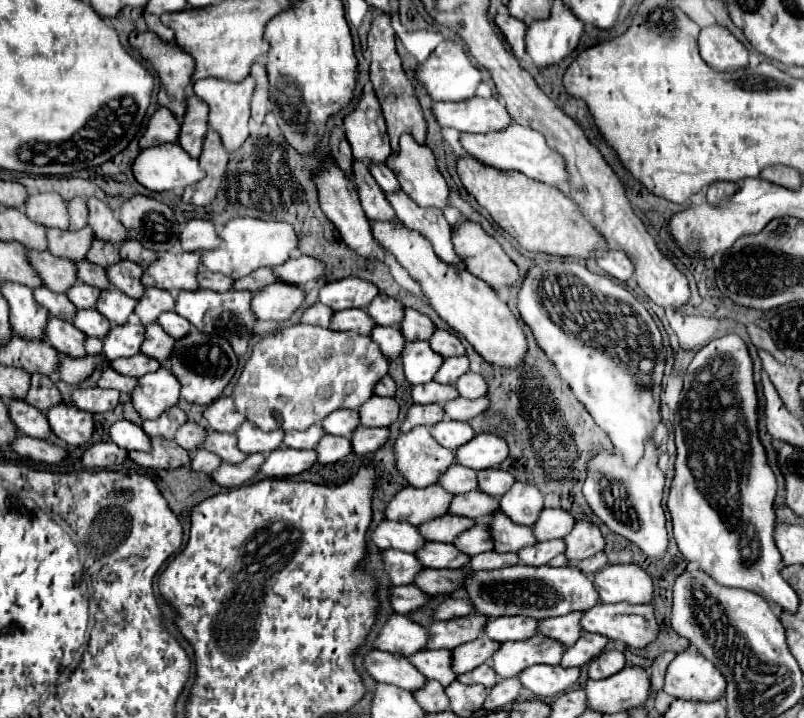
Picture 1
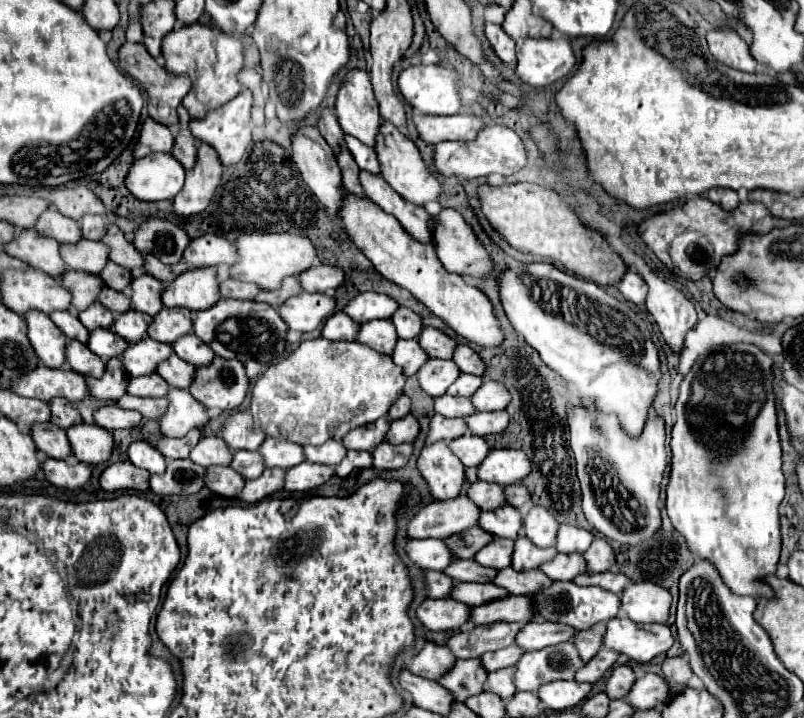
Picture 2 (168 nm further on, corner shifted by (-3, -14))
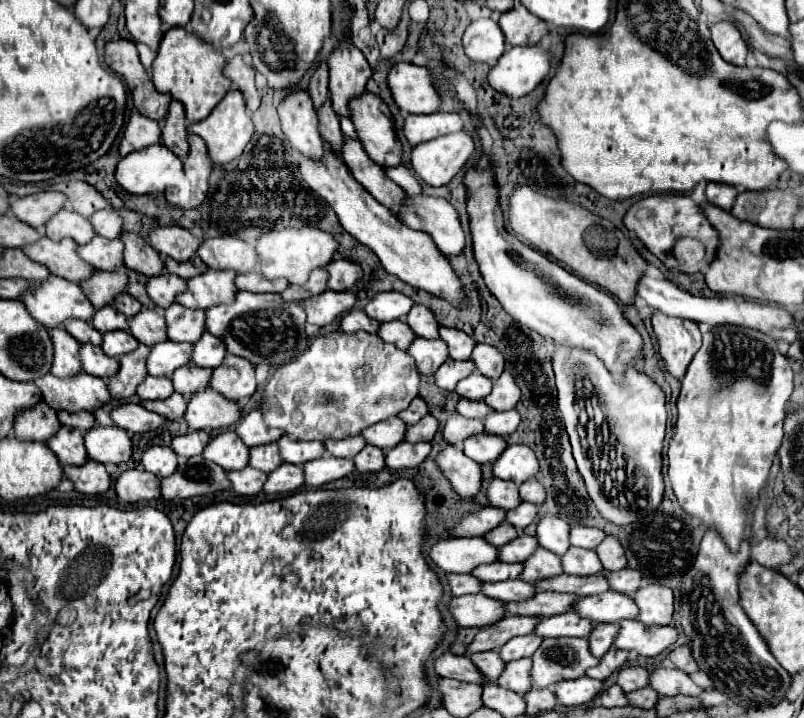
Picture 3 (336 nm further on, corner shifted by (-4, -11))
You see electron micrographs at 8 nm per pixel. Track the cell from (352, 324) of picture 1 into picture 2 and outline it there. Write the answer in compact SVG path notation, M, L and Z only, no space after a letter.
M372 320L362 324L356 340L382 354L392 354L398 334L394 334L394 324L390 320Z

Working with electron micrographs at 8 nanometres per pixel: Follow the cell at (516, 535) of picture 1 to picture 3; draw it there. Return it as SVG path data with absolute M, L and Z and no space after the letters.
M539 547L529 559L523 561L523 571L521 571L521 577L523 581L527 583L535 583L537 579L545 579L545 577L553 577L553 575L559 575L563 569L561 569L561 559L559 555Z

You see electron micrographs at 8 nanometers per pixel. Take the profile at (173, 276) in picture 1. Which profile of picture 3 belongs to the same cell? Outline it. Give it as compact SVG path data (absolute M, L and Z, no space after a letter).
M207 269L187 281L187 289L177 295L177 303L189 309L207 309L235 299L235 271Z

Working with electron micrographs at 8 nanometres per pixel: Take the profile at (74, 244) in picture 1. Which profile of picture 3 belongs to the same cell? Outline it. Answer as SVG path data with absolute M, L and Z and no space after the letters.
M95 235L87 245L77 247L77 255L93 269L117 271L123 267L123 241Z

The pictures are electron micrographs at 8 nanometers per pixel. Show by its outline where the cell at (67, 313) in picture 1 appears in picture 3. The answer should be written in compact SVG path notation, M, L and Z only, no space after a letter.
M67 319L63 323L63 329L67 329L79 343L93 343L93 345L101 345L103 335L99 331L95 331L95 327L91 327L91 323L81 321L81 319Z

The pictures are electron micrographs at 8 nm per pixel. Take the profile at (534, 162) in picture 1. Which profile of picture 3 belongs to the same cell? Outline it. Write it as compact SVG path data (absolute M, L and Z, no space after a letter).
M451 133L427 143L419 143L411 151L413 171L433 187L447 185L465 165L477 157L475 139L465 133Z

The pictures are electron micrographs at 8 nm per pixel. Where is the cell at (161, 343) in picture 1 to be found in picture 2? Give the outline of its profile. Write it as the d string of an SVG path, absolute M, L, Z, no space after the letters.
M172 354L168 360L164 360L158 366L158 374L172 386L172 388L180 388L186 390L190 384L190 378L194 378L194 366L184 362L182 358L178 358L176 354Z

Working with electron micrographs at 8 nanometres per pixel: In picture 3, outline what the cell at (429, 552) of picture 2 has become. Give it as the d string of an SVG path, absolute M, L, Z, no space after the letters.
M483 537L441 539L431 547L429 557L447 573L471 573L479 563L497 561L497 547L487 545Z

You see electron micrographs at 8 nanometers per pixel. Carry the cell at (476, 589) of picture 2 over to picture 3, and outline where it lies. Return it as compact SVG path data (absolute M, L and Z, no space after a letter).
M515 579L515 581L501 581L501 583L481 583L481 593L497 601L509 603L509 601L529 599L535 593L535 587L531 583Z

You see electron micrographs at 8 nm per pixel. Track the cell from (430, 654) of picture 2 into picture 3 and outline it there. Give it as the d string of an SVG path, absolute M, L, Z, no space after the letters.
M443 653L433 661L435 673L439 677L447 679L457 679L465 683L481 683L483 675L473 667L471 659L467 655L453 655L453 653Z

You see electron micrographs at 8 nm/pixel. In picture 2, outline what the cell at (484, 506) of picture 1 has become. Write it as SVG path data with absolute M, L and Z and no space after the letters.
M502 506L498 510L486 510L480 514L480 526L500 538L516 538L522 528L522 516L514 506Z

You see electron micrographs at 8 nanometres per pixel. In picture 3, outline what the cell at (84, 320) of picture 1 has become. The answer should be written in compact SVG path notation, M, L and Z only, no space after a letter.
M111 331L111 333L103 335L101 349L109 357L121 357L129 351L135 351L137 345L139 345L137 339L129 331Z

